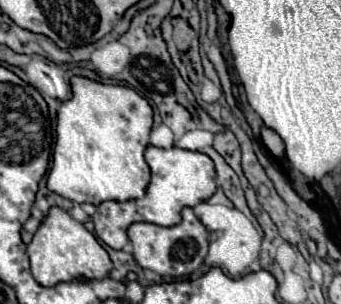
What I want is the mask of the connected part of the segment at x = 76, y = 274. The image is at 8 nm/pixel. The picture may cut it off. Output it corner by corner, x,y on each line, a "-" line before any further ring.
52,207
38,231
34,233
34,239
28,245
28,257
32,277
44,287
54,287
64,281
70,283
104,279
112,269
112,261
106,249
98,243
98,239
60,207

